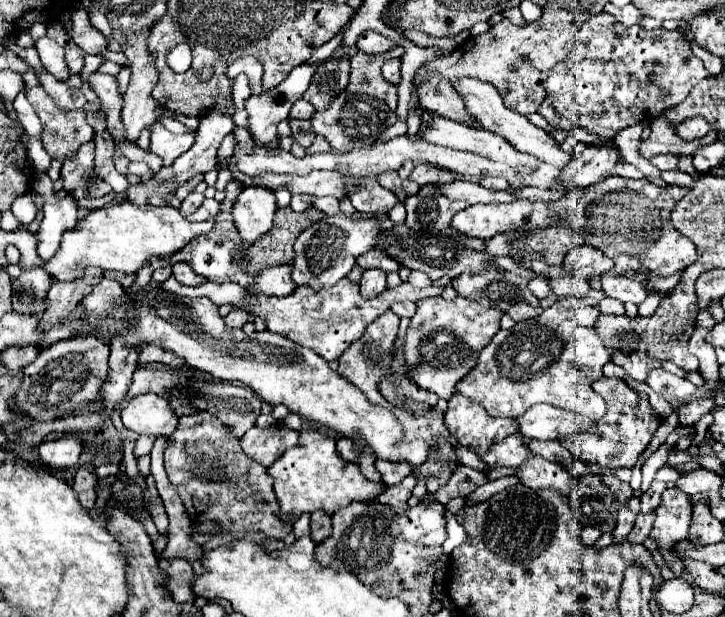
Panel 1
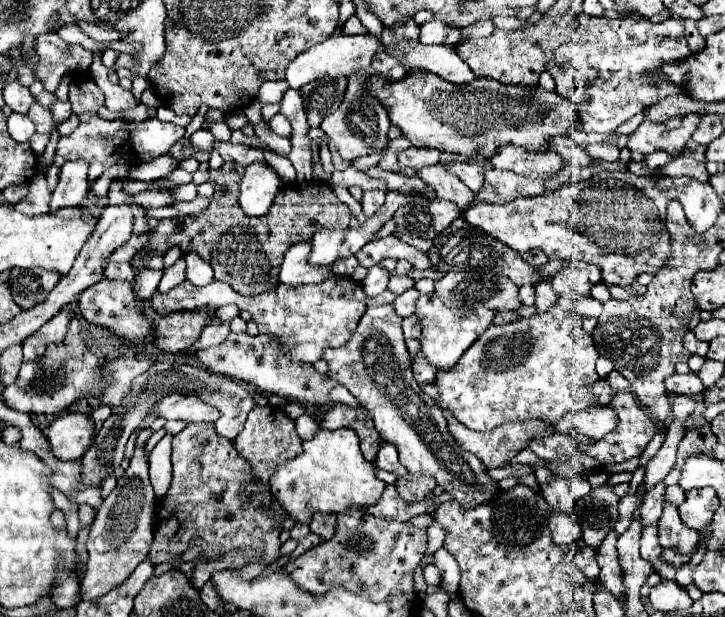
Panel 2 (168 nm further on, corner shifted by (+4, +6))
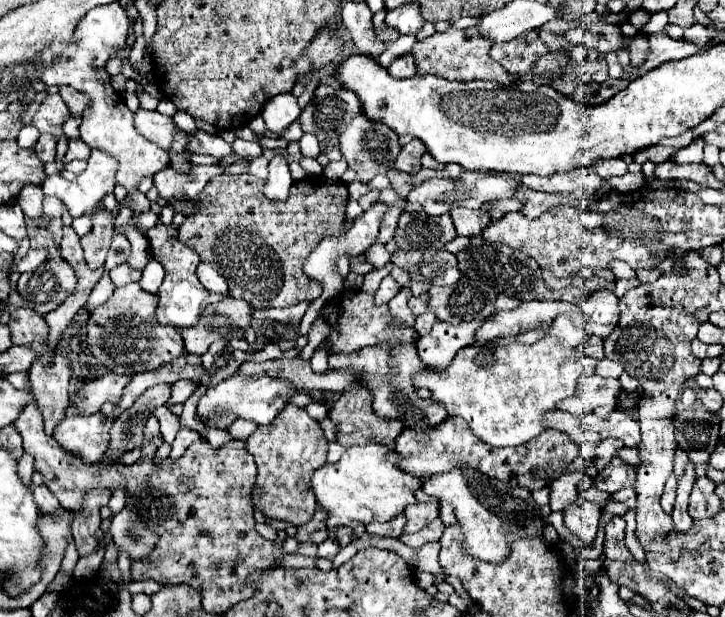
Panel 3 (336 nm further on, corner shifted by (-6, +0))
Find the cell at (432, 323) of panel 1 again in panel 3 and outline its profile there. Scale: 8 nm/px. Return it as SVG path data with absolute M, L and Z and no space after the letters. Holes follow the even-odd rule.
M529 301L521 303L515 309L509 311L497 311L493 317L483 321L483 325L475 331L475 343L485 345L491 339L505 337L505 335L517 335L527 329L537 327L541 321L555 319L561 313L573 313L575 305L561 303L561 301Z

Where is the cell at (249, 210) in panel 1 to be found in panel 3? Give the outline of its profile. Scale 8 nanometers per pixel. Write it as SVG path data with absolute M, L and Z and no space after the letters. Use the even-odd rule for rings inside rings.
M275 155L269 161L269 177L263 185L263 197L269 201L283 201L289 195L289 187L293 185L287 161L279 155Z

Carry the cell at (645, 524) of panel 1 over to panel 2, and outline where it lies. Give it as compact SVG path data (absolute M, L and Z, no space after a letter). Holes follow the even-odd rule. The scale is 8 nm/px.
M657 483L655 487L651 487L651 491L645 493L645 499L643 499L643 525L645 523L657 523L657 519L661 517L661 509L663 509L663 503L665 503L665 483Z

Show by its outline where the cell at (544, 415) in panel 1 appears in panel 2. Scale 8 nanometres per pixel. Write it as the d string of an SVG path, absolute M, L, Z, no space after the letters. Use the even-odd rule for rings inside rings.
M591 407L587 411L565 413L557 423L553 423L553 427L557 431L601 439L603 435L615 431L617 415L611 407Z

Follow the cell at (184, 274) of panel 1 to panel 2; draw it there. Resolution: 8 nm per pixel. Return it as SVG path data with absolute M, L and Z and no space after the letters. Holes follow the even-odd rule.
M185 253L185 261L187 261L187 279L193 285L203 287L213 281L213 267L205 263L205 259L199 259L193 253Z

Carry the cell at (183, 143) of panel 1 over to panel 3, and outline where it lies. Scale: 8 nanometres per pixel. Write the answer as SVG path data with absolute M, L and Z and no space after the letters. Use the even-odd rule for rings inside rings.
M113 2L90 10L77 23L75 33L73 33L75 43L51 41L47 47L39 51L39 59L43 65L41 81L47 87L49 85L69 85L89 97L89 105L83 113L83 123L79 127L81 139L91 149L101 149L119 161L117 185L125 187L127 193L135 191L143 177L153 177L157 171L169 167L171 155L183 153L189 145L189 133L175 129L171 149L161 149L159 145L143 139L143 135L139 135L135 127L131 125L133 111L129 111L129 107L123 103L119 93L111 87L111 77L103 71L111 53L125 49L129 31L131 31L131 23L129 23L126 11L123 11L119 2Z

